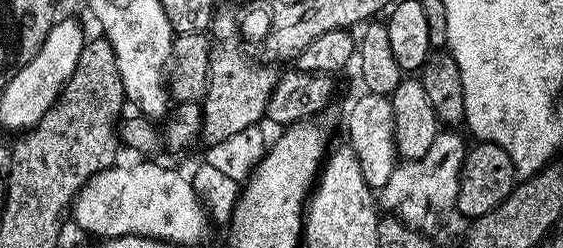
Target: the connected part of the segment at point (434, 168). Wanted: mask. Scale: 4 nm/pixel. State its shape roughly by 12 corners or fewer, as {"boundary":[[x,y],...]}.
{"boundary":[[440,129],[403,160],[378,205],[424,232],[456,213],[469,142]]}

